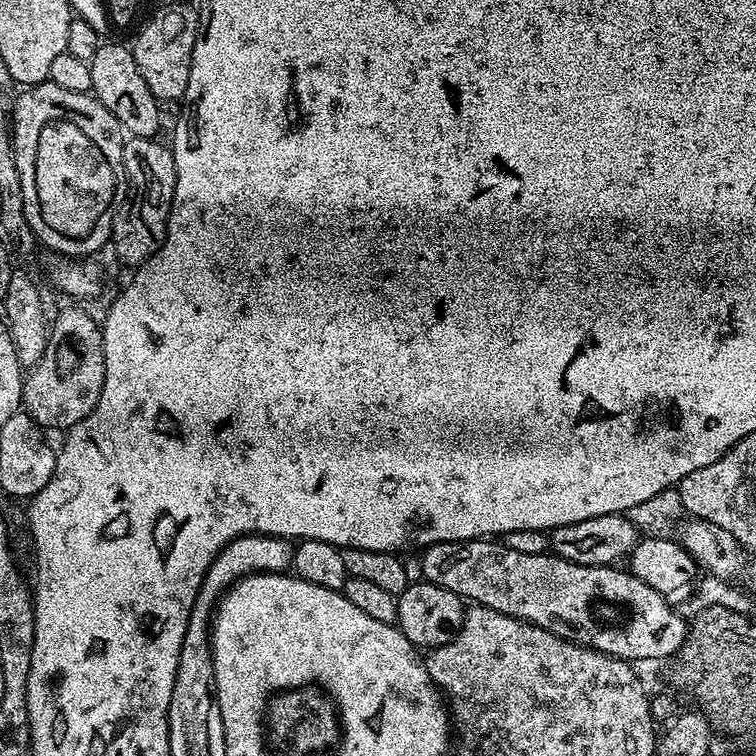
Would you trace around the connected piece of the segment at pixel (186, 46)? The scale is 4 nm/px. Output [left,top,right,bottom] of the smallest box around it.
[130,4,200,101]

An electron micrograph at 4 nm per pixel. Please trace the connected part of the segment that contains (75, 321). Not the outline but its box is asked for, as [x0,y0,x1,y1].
[21,308,105,431]

